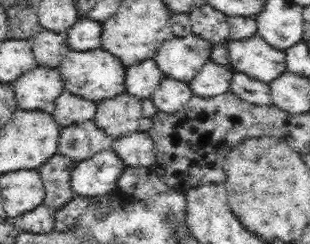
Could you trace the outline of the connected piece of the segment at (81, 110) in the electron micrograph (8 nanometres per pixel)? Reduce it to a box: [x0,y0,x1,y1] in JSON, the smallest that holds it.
[52,89,96,128]

